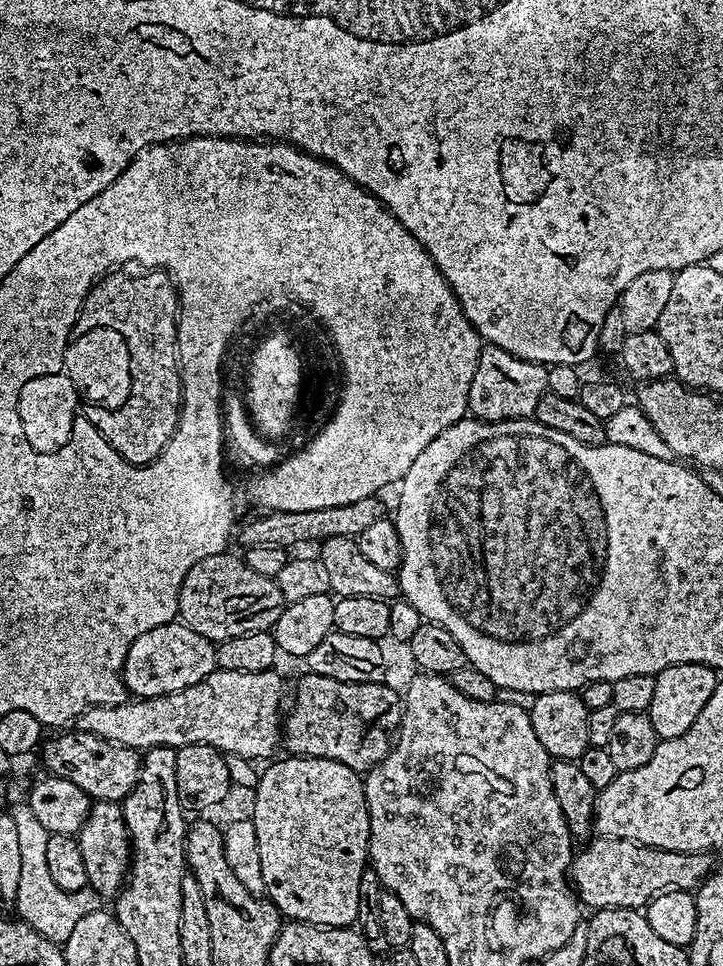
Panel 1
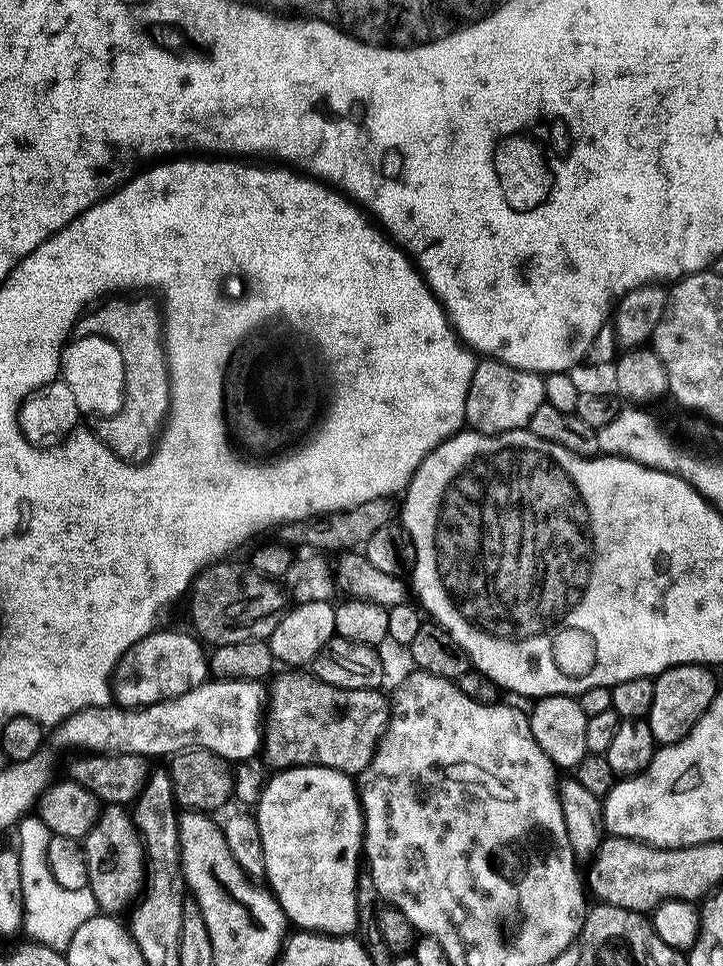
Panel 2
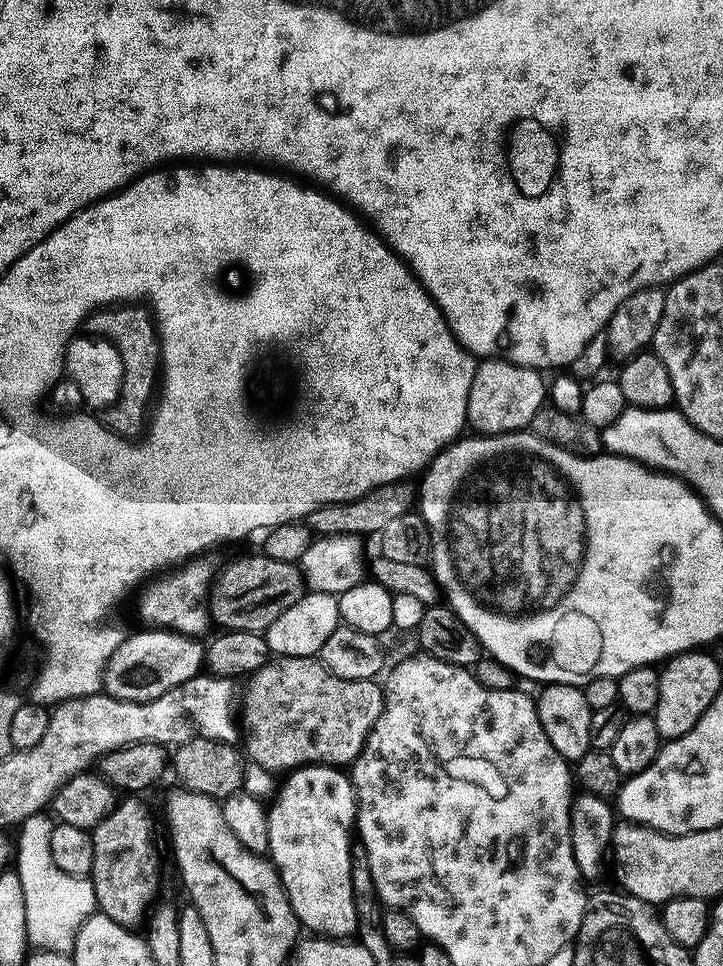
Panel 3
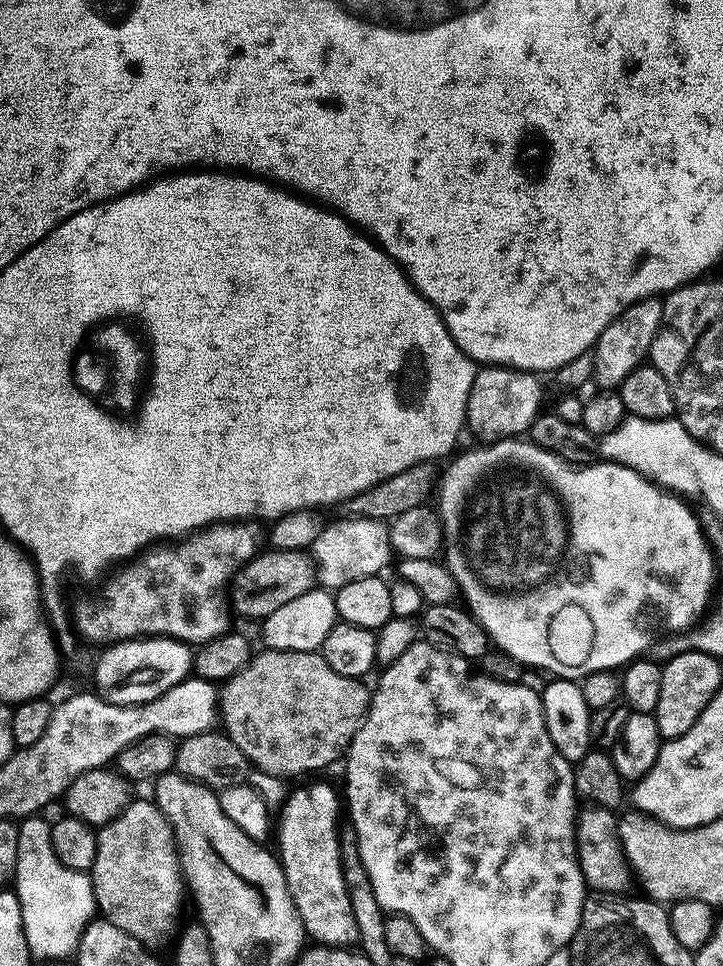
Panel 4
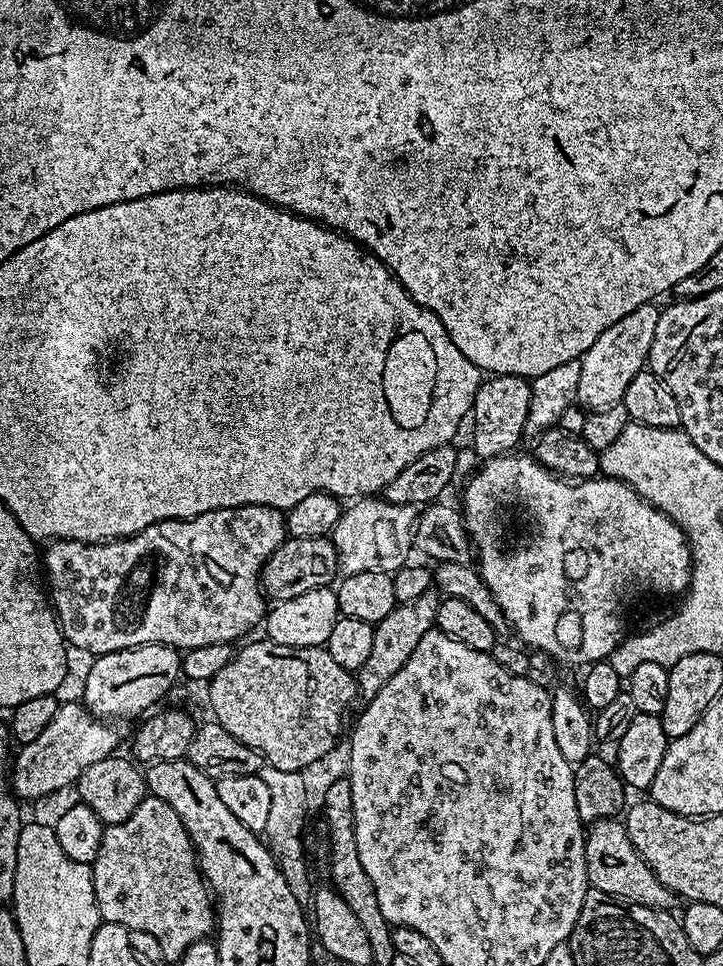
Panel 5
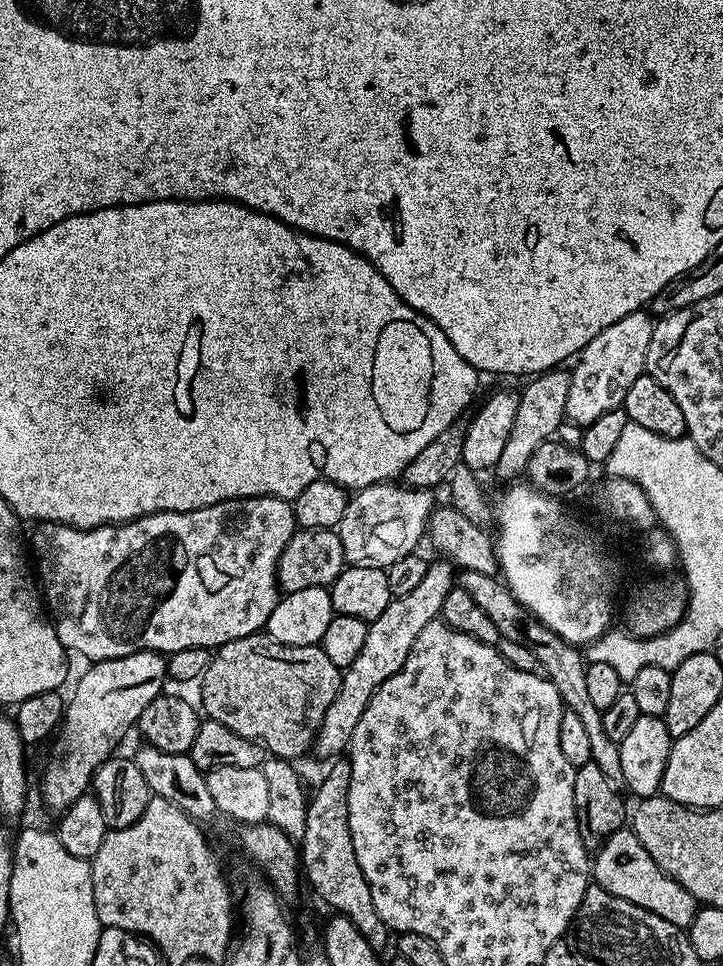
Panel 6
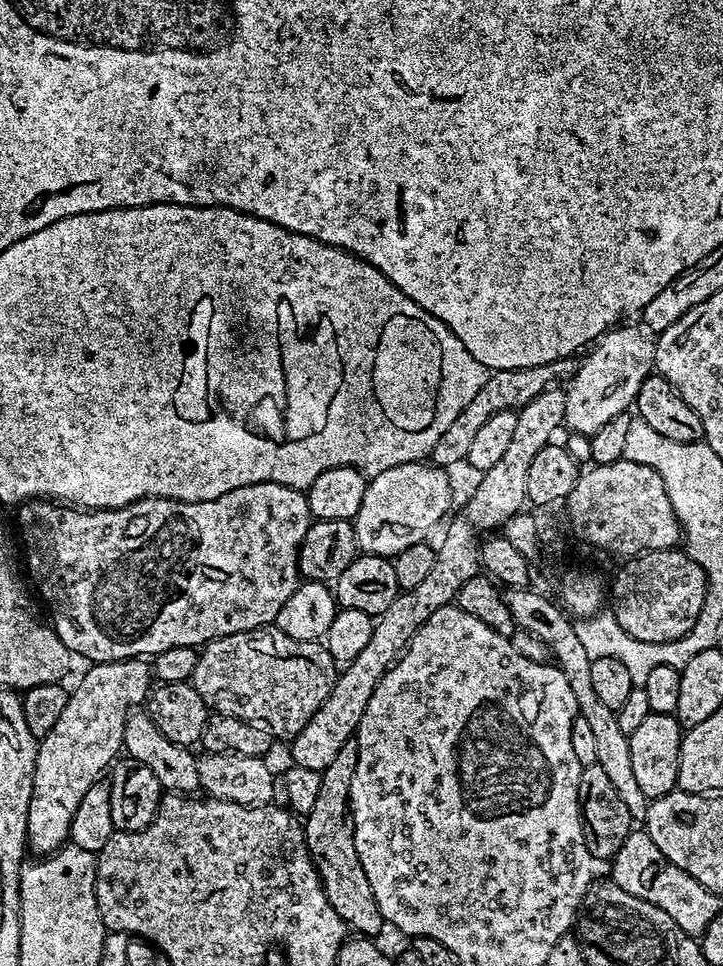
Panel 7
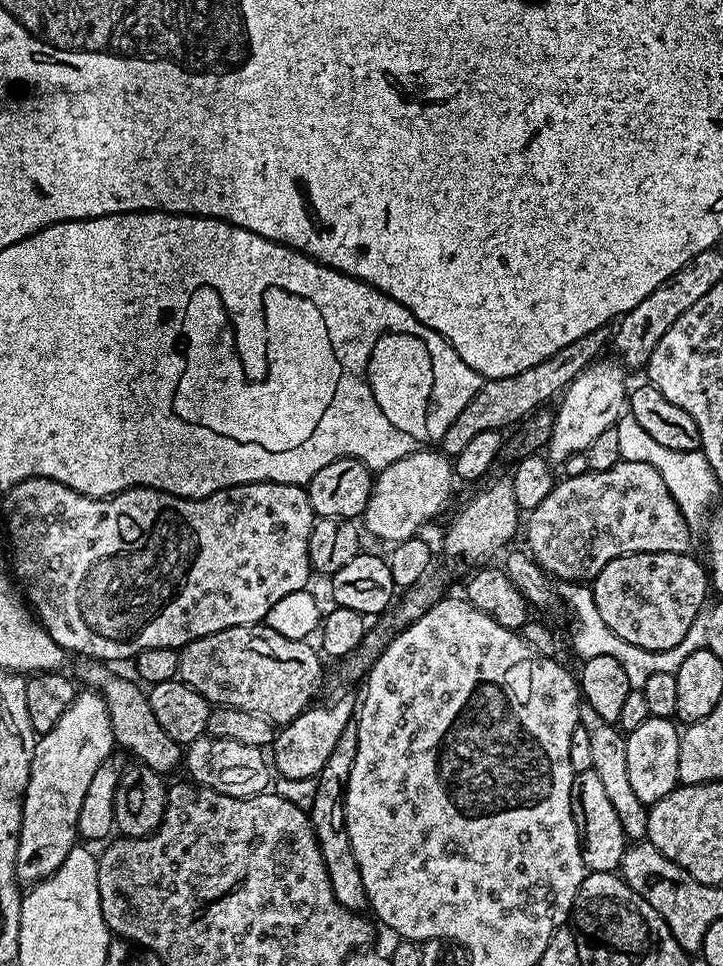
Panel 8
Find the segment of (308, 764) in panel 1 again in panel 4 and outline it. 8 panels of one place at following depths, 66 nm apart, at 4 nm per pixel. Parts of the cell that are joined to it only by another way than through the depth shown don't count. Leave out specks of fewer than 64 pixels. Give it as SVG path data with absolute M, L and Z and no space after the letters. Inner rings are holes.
M323 783L289 793L280 812L282 818L278 820L281 848L278 856L305 933L311 939L313 936L317 945L348 948L359 945L360 936L340 862L338 825L341 823L342 800L338 792L336 797L331 783Z

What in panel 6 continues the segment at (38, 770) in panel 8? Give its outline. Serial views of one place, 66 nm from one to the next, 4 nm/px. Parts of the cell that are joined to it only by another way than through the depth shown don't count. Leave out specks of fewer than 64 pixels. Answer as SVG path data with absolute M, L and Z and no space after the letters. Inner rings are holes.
M132 652L122 658L113 660L95 661L80 676L76 689L66 700L62 731L59 733L60 741L44 768L44 777L40 780L40 792L44 795L44 804L53 808L56 814L63 813L76 799L89 791L96 767L106 762L117 751L116 743L127 734L133 731L134 725L139 721L142 710L154 702L156 696L165 691L164 680L166 681L166 660L158 652Z

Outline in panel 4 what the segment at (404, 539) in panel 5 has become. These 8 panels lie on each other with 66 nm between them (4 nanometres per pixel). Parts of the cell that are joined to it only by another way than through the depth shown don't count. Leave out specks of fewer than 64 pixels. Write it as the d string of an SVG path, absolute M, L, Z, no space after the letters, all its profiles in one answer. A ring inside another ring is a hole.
M348 516L346 520L325 523L322 534L311 547L318 571L318 580L325 589L335 590L346 586L346 582L358 578L375 576L383 573L383 569L394 556L390 541L389 525L374 518Z

